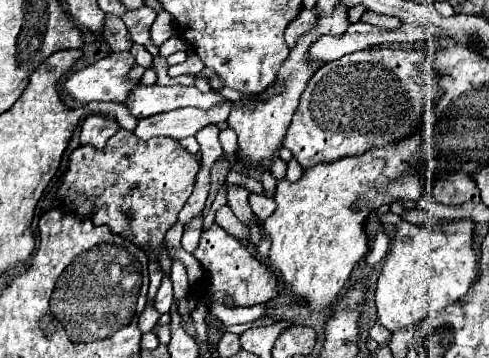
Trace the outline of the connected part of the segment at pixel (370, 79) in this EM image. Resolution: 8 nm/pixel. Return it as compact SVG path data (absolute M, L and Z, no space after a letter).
M369 48L323 64L301 94L283 146L293 152L303 170L309 170L315 164L361 156L369 148L413 136L427 104L441 100L439 76L421 72L425 56L425 50Z

